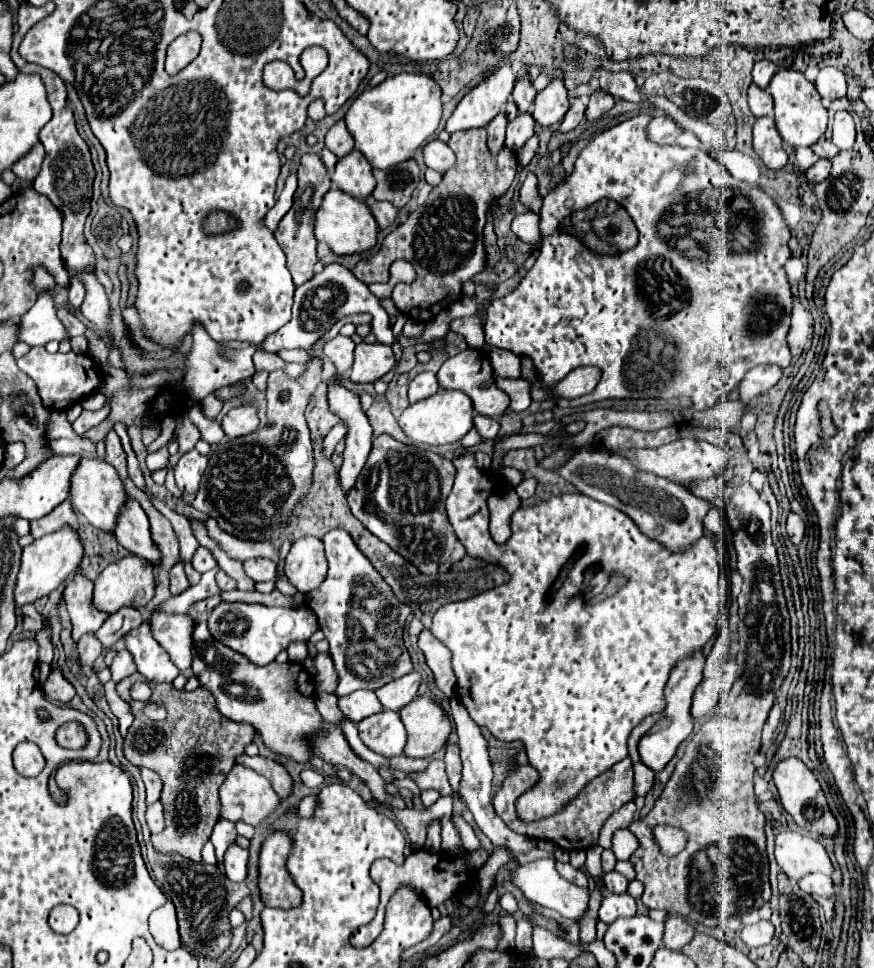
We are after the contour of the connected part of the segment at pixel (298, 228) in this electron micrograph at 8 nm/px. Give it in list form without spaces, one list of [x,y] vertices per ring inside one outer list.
[[[314,153],[302,155],[300,167],[298,167],[298,189],[294,193],[294,205],[284,215],[284,219],[280,221],[278,229],[274,231],[276,241],[280,243],[282,251],[286,253],[288,271],[292,273],[292,279],[294,279],[296,285],[306,283],[314,275],[314,265],[318,261],[316,239],[314,239],[314,215],[316,215],[316,211],[320,207],[320,201],[322,201],[322,197],[328,189],[330,189],[330,173],[328,173],[326,165],[322,163],[322,159]]]

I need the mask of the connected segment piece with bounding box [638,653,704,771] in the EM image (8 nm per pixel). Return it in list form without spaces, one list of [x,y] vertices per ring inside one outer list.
[[[698,653],[698,655],[694,655],[692,659],[680,661],[680,663],[672,669],[672,673],[670,673],[670,679],[668,679],[666,689],[664,689],[666,707],[664,707],[664,711],[660,713],[662,719],[660,719],[660,721],[640,739],[640,743],[638,743],[640,757],[642,757],[642,761],[644,761],[652,771],[662,771],[664,765],[674,757],[676,747],[692,733],[694,719],[692,719],[692,715],[690,715],[690,707],[692,707],[694,689],[696,689],[696,685],[698,685],[700,679],[702,679],[702,669],[704,669],[704,655]]]

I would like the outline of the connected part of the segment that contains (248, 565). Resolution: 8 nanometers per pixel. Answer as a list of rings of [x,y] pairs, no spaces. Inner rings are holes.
[[[248,559],[244,561],[244,571],[255,582],[275,580],[276,567],[270,559]]]

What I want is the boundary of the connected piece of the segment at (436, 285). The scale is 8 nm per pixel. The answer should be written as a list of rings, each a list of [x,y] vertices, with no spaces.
[[[456,131],[448,141],[450,149],[456,155],[456,167],[446,171],[440,185],[436,185],[426,203],[416,207],[406,223],[388,233],[380,249],[368,259],[358,261],[354,267],[356,279],[362,283],[386,283],[390,277],[390,265],[396,259],[408,261],[414,271],[414,283],[398,283],[392,293],[396,307],[416,319],[428,322],[446,305],[458,301],[462,295],[462,283],[472,279],[484,269],[484,247],[482,247],[482,229],[486,223],[486,211],[492,203],[505,194],[518,171],[518,159],[502,147],[498,155],[492,155],[486,145],[486,131]]]

